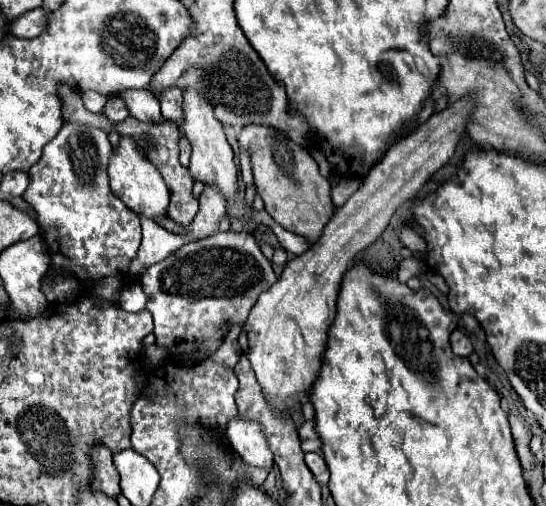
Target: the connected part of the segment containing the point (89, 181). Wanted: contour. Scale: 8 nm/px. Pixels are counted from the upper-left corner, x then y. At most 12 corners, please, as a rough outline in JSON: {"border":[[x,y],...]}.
{"border":[[64,122],[28,170],[52,268],[126,282],[138,216],[104,130]]}

